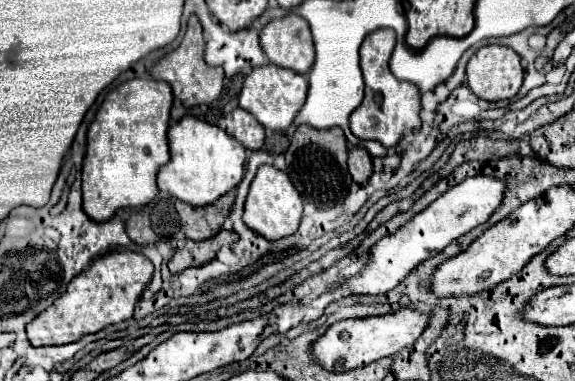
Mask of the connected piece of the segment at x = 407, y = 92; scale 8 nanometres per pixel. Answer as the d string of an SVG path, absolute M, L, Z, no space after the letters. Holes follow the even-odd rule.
M378 29L364 39L360 47L360 67L366 83L366 95L360 107L350 115L350 129L356 137L380 141L384 147L394 147L400 141L404 129L420 129L420 123L422 123L418 117L420 113L418 87L408 81L398 81L388 69L388 61L394 45L396 45L396 33L392 29ZM376 91L384 95L384 101L380 105L372 101Z

